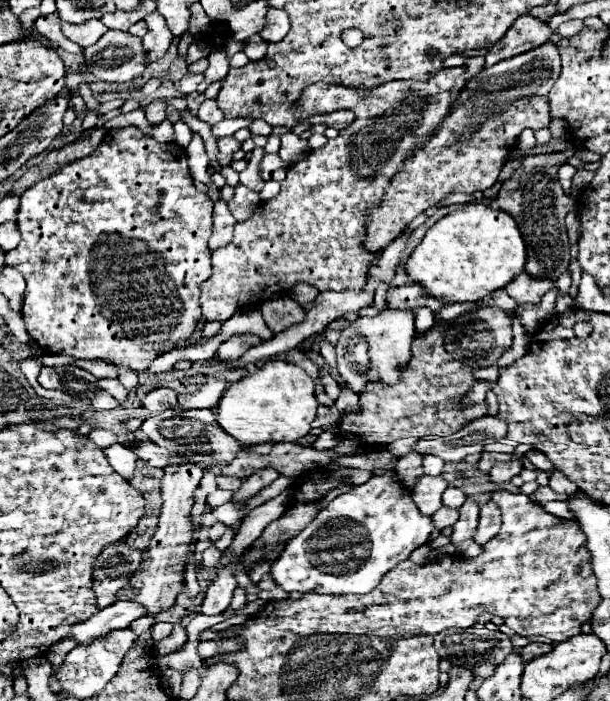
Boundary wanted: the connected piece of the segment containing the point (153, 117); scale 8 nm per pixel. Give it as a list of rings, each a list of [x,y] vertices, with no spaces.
[[[157,99],[157,101],[153,101],[147,109],[145,109],[145,115],[147,115],[147,121],[151,123],[151,125],[159,125],[161,121],[165,121],[165,101],[161,101],[161,99]]]

